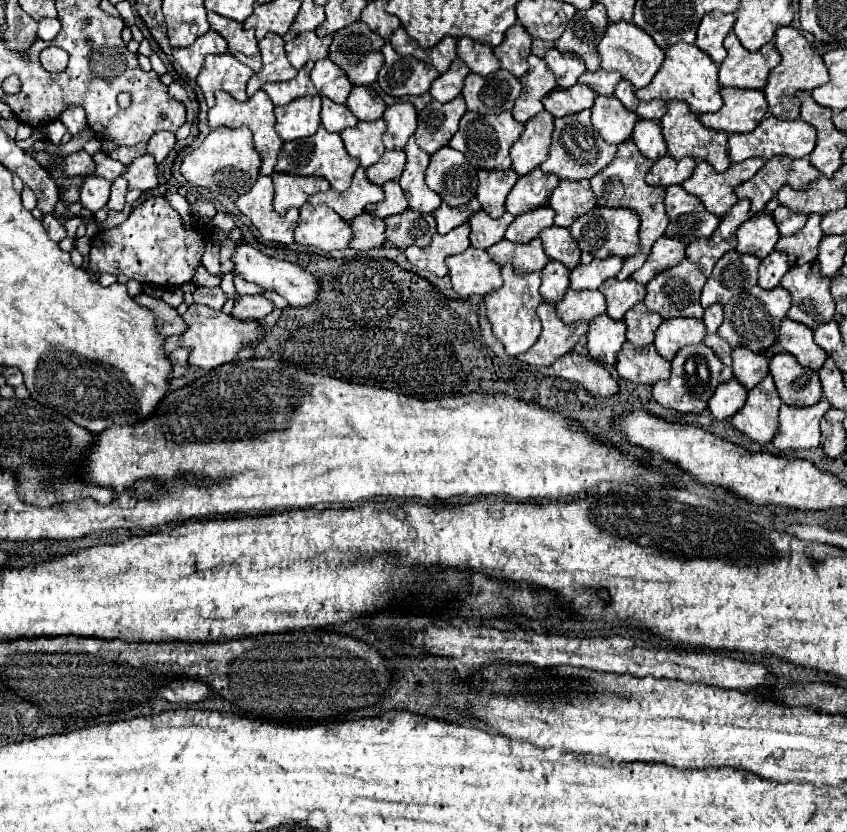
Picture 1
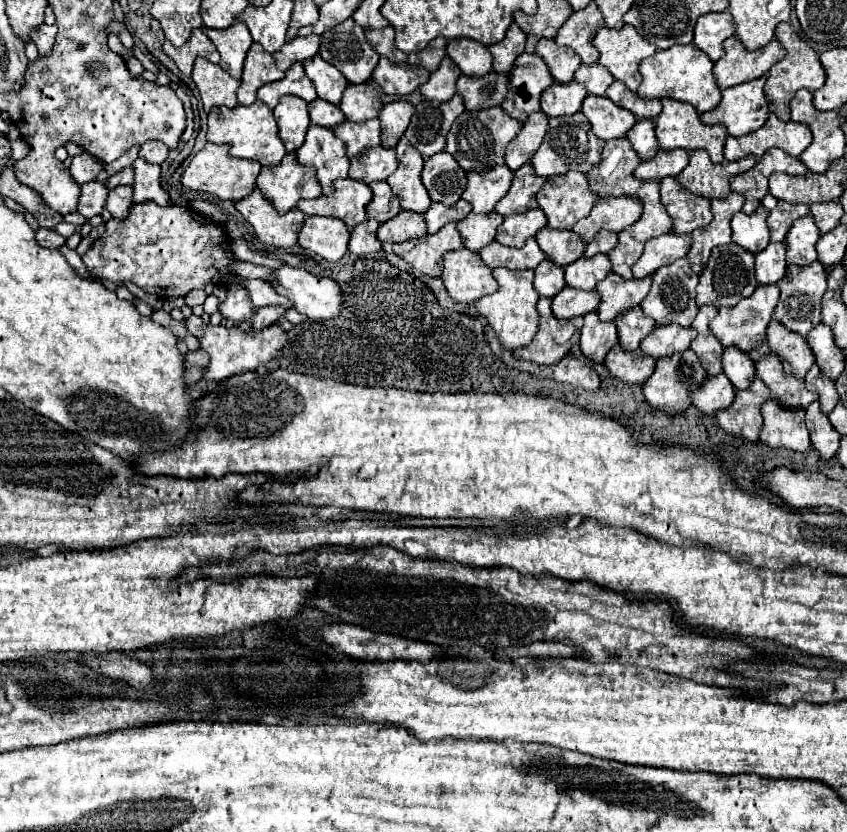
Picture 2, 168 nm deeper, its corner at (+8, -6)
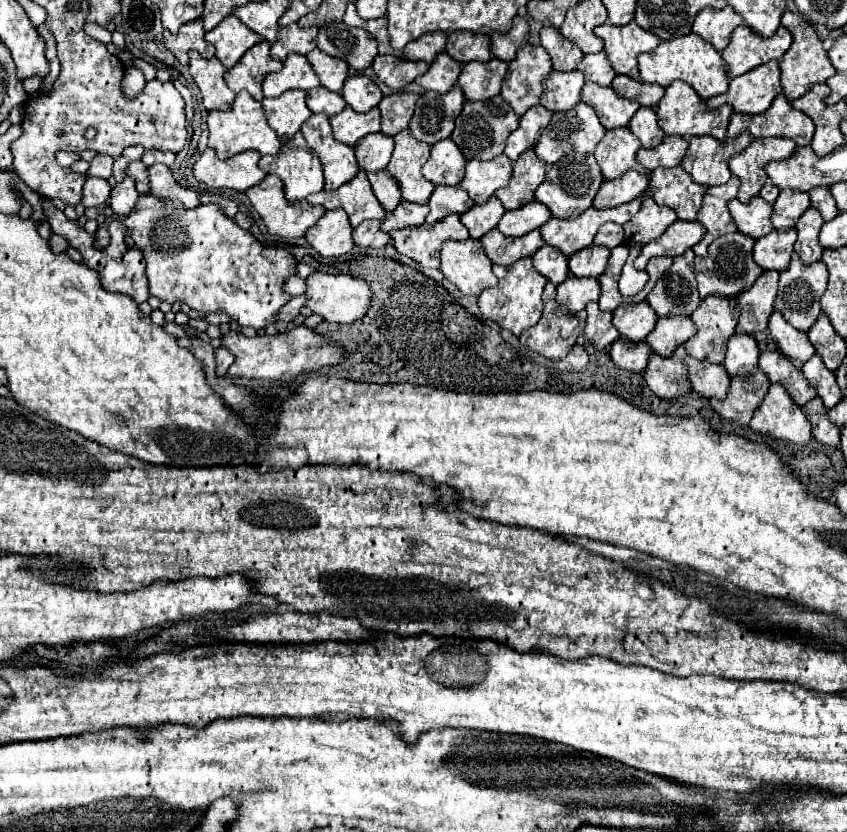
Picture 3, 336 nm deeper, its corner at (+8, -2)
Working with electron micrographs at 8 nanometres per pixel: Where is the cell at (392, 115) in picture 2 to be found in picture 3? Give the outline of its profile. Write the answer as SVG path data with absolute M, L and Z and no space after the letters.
M395 92L383 96L383 100L379 102L379 110L381 110L381 132L385 136L395 136L409 126L417 98L419 96L411 92Z

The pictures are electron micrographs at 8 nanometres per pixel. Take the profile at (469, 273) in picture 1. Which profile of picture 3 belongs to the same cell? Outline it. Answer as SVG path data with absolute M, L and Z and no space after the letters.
M479 240L445 242L441 248L441 272L461 294L479 296L485 288L495 286L497 278L491 266Z

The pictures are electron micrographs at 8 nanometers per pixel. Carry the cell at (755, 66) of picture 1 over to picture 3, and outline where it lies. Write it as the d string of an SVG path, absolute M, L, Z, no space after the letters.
M739 26L731 34L729 46L721 52L721 58L725 60L725 72L729 78L735 78L769 60L779 60L791 42L793 38L783 26L779 26L775 36L765 40L751 32L747 26Z

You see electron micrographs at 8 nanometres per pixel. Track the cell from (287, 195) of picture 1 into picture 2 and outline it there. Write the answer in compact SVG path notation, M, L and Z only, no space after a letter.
M289 152L273 168L263 166L257 178L257 188L273 202L279 214L289 212L303 198L319 198L321 186L313 166L297 162L297 154Z

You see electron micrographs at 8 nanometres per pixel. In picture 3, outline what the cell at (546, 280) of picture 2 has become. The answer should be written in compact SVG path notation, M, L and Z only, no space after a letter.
M543 246L539 248L533 256L533 266L539 274L543 274L549 282L553 282L555 286L565 282L569 276L569 268L567 268L567 256L561 254L559 250L555 250L553 246Z

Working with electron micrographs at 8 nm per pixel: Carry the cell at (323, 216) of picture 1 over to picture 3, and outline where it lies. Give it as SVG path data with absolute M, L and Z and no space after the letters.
M329 210L325 212L317 224L313 224L305 238L307 242L323 256L323 258L337 258L351 252L353 238L351 238L351 224L347 212L343 210Z

